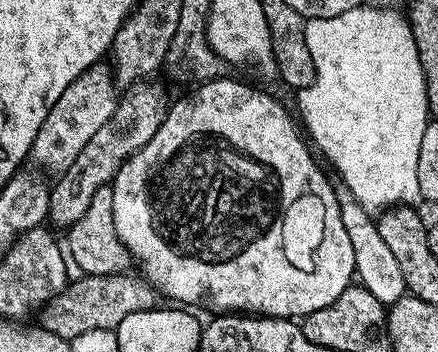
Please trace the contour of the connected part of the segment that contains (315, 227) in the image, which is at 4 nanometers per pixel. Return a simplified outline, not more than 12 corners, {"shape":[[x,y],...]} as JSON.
{"shape":[[208,80],[116,171],[180,306],[303,318],[356,276],[294,116]]}

